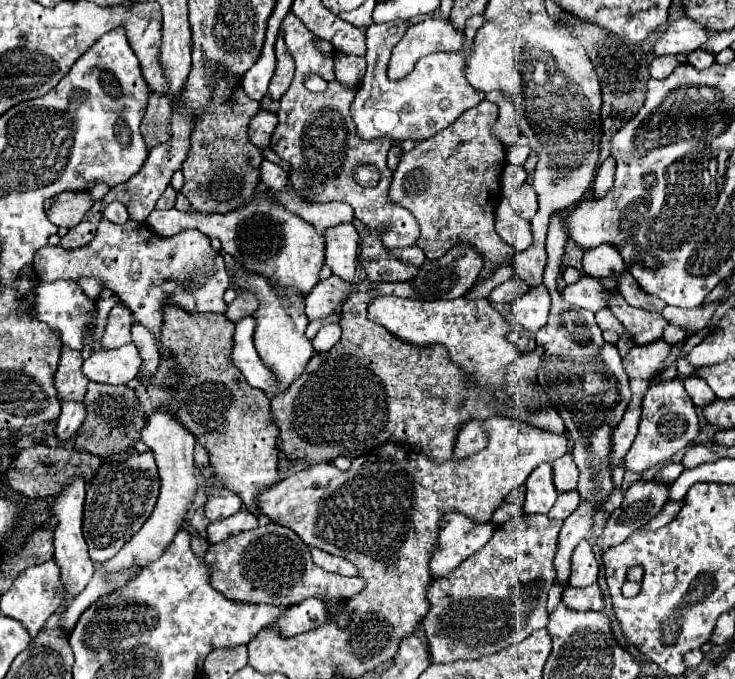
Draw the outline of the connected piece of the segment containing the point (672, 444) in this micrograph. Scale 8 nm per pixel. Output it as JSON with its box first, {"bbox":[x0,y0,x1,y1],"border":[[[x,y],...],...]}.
{"bbox":[624,379,700,471],"border":[[[672,379],[662,385],[652,385],[644,397],[640,429],[638,429],[638,435],[636,435],[628,455],[624,457],[624,467],[628,471],[646,471],[654,465],[666,463],[672,455],[686,449],[698,435],[700,435],[698,413],[682,385],[682,381]]]}

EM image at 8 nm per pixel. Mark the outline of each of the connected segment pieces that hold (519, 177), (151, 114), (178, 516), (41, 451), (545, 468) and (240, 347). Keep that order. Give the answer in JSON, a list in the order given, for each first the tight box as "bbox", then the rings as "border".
[{"bbox":[502,165,526,195],"border":[[[508,165],[502,173],[502,193],[514,195],[524,181],[526,181],[526,169],[520,165]]]},{"bbox":[140,93,170,149],"border":[[[150,93],[148,109],[140,125],[148,149],[170,139],[170,113],[170,97],[158,97],[156,93]]]},{"bbox":[62,409,196,631],"border":[[[158,409],[150,415],[148,419],[148,425],[144,427],[142,431],[142,441],[152,447],[154,451],[154,457],[156,457],[156,465],[158,465],[158,473],[160,473],[160,495],[158,495],[158,501],[156,501],[156,507],[152,511],[152,515],[148,517],[148,521],[142,525],[142,529],[118,551],[116,557],[112,557],[110,561],[102,563],[100,569],[96,569],[92,581],[88,583],[88,587],[76,597],[70,601],[68,609],[64,611],[62,615],[62,621],[64,621],[64,627],[66,631],[72,631],[78,617],[94,603],[98,601],[100,597],[104,595],[110,595],[116,585],[114,583],[106,583],[104,581],[104,575],[106,573],[116,573],[116,571],[122,571],[126,567],[130,567],[134,573],[148,565],[150,561],[154,561],[156,557],[160,557],[164,553],[164,549],[170,545],[174,533],[182,527],[184,523],[184,517],[186,517],[186,511],[188,511],[188,505],[192,503],[194,499],[194,491],[196,491],[196,477],[194,477],[194,435],[190,431],[186,431],[186,427],[174,417],[170,415],[170,411],[166,409]]]},{"bbox":[4,445,104,497],"border":[[[36,445],[20,451],[12,469],[4,477],[4,485],[18,493],[24,493],[26,497],[54,497],[54,493],[58,493],[58,485],[66,485],[70,477],[86,477],[86,485],[90,485],[94,473],[100,469],[102,463],[104,463],[102,457],[90,453],[78,453],[72,447]]]},{"bbox":[524,463,557,513],"border":[[[542,463],[530,473],[530,481],[526,481],[528,493],[524,511],[526,513],[548,513],[557,499],[556,487],[553,483],[553,469],[550,463]]]},{"bbox":[230,317,276,395],"border":[[[244,317],[236,323],[234,345],[232,345],[230,357],[232,357],[232,363],[240,369],[240,373],[246,377],[246,381],[252,387],[258,387],[264,393],[272,395],[276,389],[276,381],[274,381],[274,375],[270,373],[270,367],[264,365],[258,351],[254,349],[254,343],[252,343],[254,327],[256,327],[254,317]]]}]

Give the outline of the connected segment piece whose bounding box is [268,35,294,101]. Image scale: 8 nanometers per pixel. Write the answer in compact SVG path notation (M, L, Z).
M282 35L276 41L276 57L278 57L278 67L276 67L276 73L274 73L272 81L270 81L268 95L274 101L280 101L280 97L290 87L290 81L292 81L292 75L294 75L294 61L292 61L292 57L290 57L284 41L282 41Z

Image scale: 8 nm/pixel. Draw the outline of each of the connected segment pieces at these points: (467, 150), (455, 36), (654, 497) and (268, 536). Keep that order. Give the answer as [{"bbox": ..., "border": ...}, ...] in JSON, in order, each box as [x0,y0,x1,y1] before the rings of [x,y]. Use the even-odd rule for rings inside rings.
[{"bbox":[390,101,514,263],"border":[[[482,101],[480,105],[462,113],[450,127],[442,129],[434,137],[418,143],[412,151],[404,153],[394,171],[390,199],[406,207],[418,219],[420,223],[418,247],[426,253],[428,259],[442,257],[448,249],[452,249],[458,243],[474,245],[482,255],[486,255],[494,263],[500,263],[510,253],[514,253],[514,249],[508,243],[504,243],[494,229],[494,211],[500,193],[500,173],[506,165],[504,147],[500,145],[500,141],[496,141],[490,135],[490,129],[496,119],[498,119],[498,107],[490,101]]]},{"bbox":[388,17,464,77],"border":[[[430,17],[410,27],[402,41],[392,49],[388,63],[388,77],[406,77],[420,57],[438,51],[458,51],[464,45],[464,33],[458,33],[450,21],[442,17]]]},{"bbox":[596,479,668,551],"border":[[[654,479],[632,483],[624,493],[622,505],[610,515],[604,535],[596,541],[596,547],[606,551],[608,547],[626,541],[634,529],[646,525],[654,515],[658,515],[662,505],[668,501],[668,495],[668,485],[658,485]]]},{"bbox":[206,523,364,605],"border":[[[262,523],[260,527],[228,537],[220,543],[210,543],[206,551],[212,587],[238,603],[270,603],[294,605],[308,597],[322,601],[350,599],[364,589],[362,577],[342,577],[328,573],[314,565],[310,547],[290,529],[276,523]]]}]

